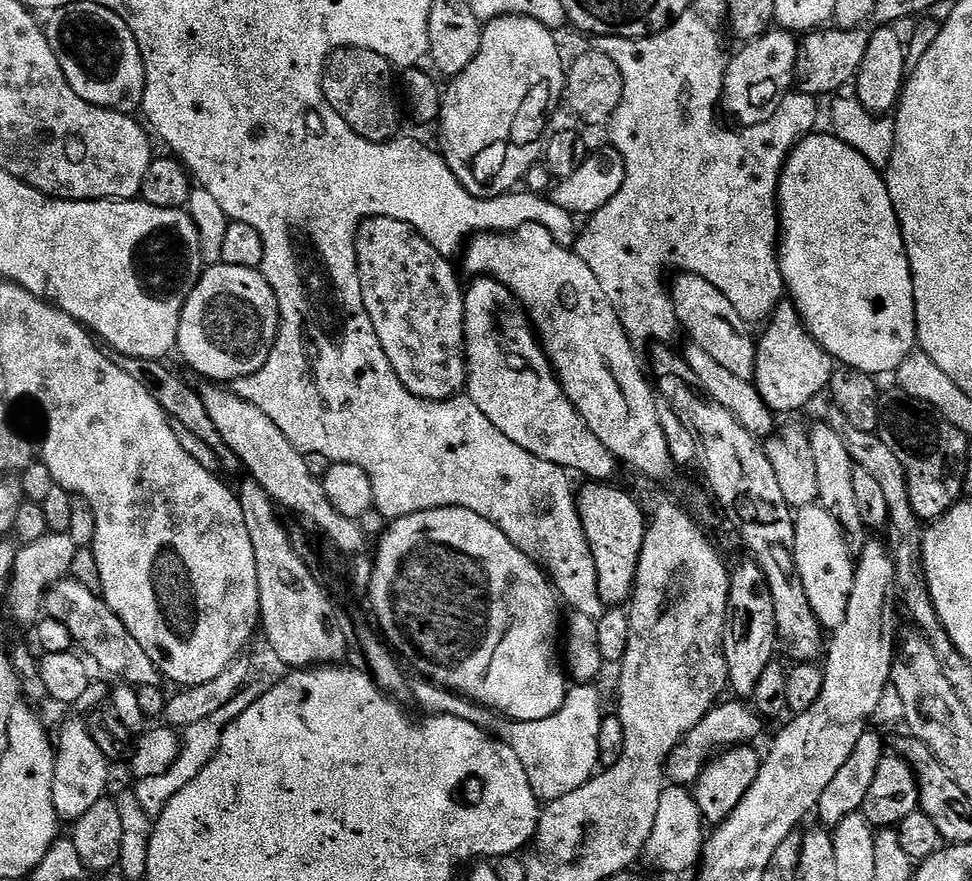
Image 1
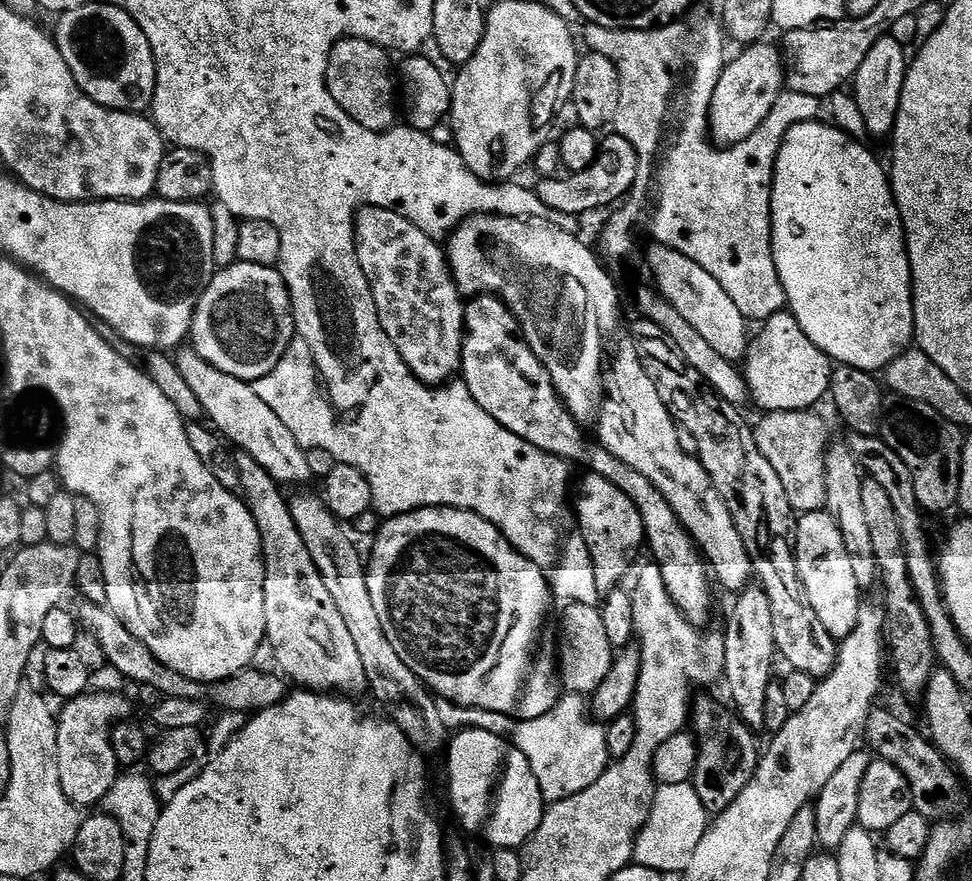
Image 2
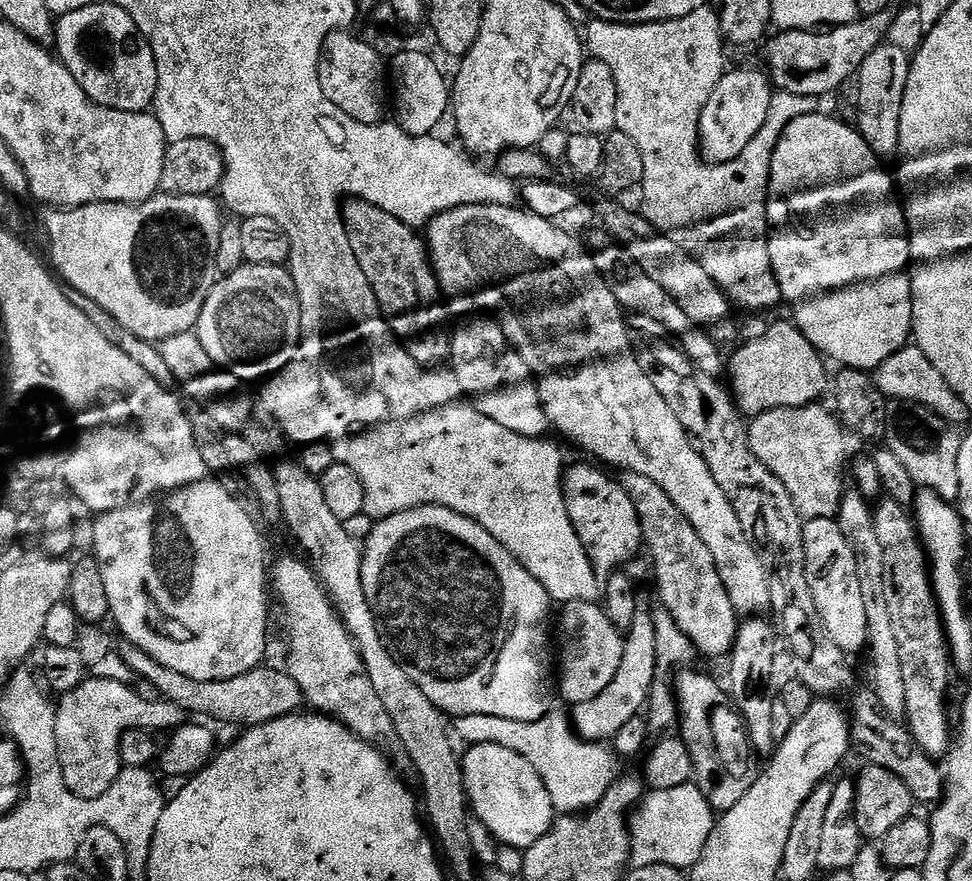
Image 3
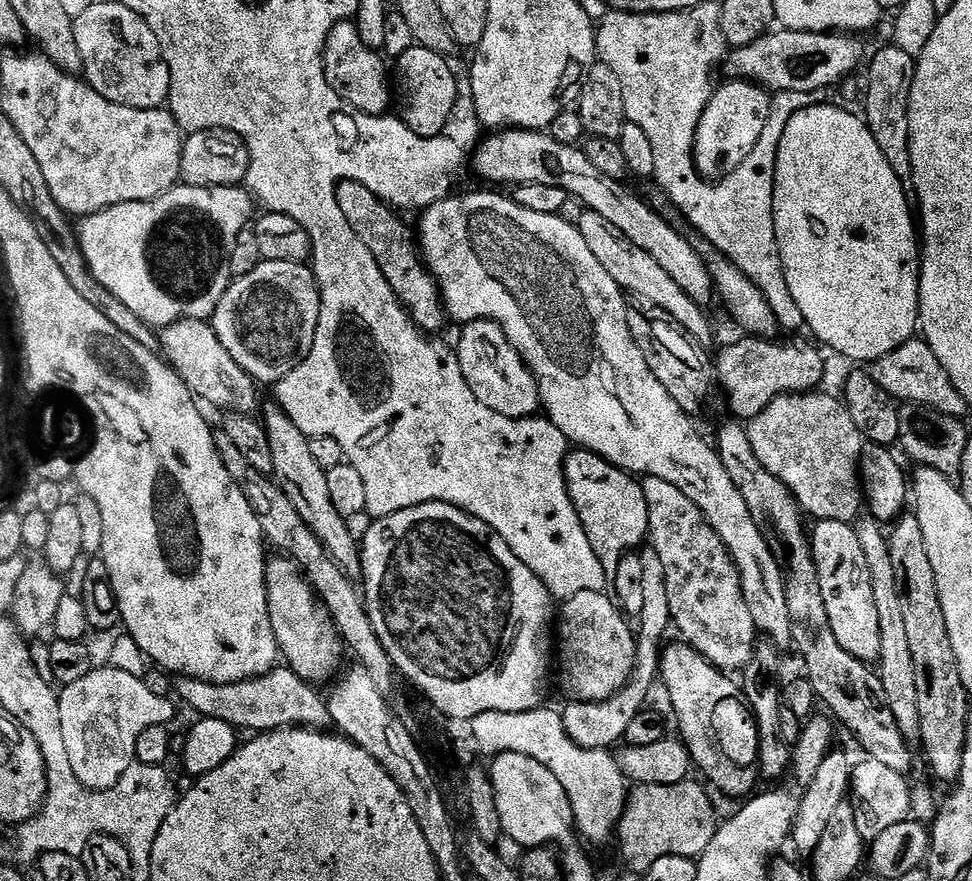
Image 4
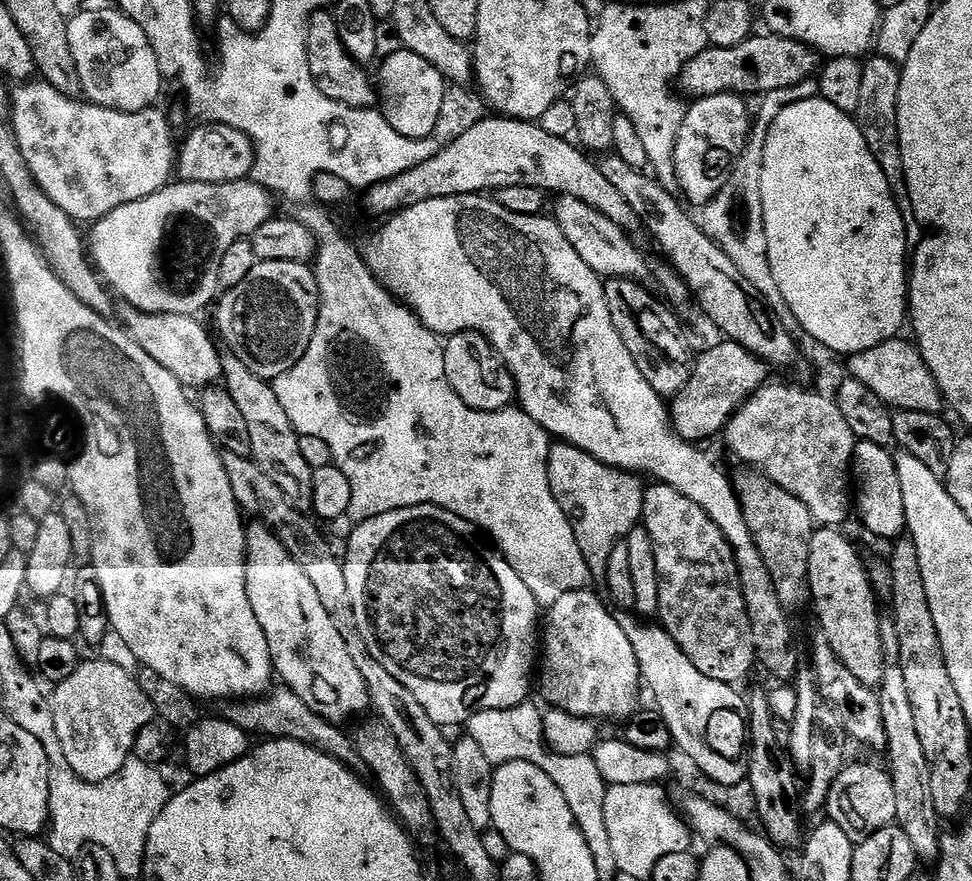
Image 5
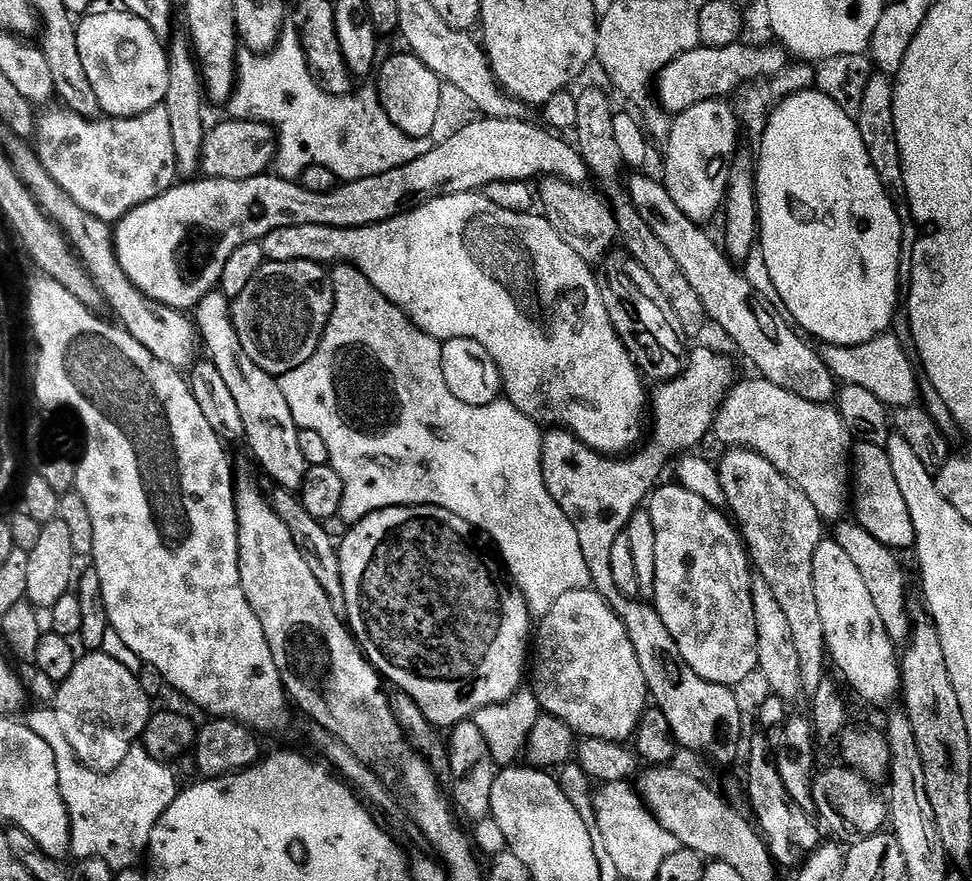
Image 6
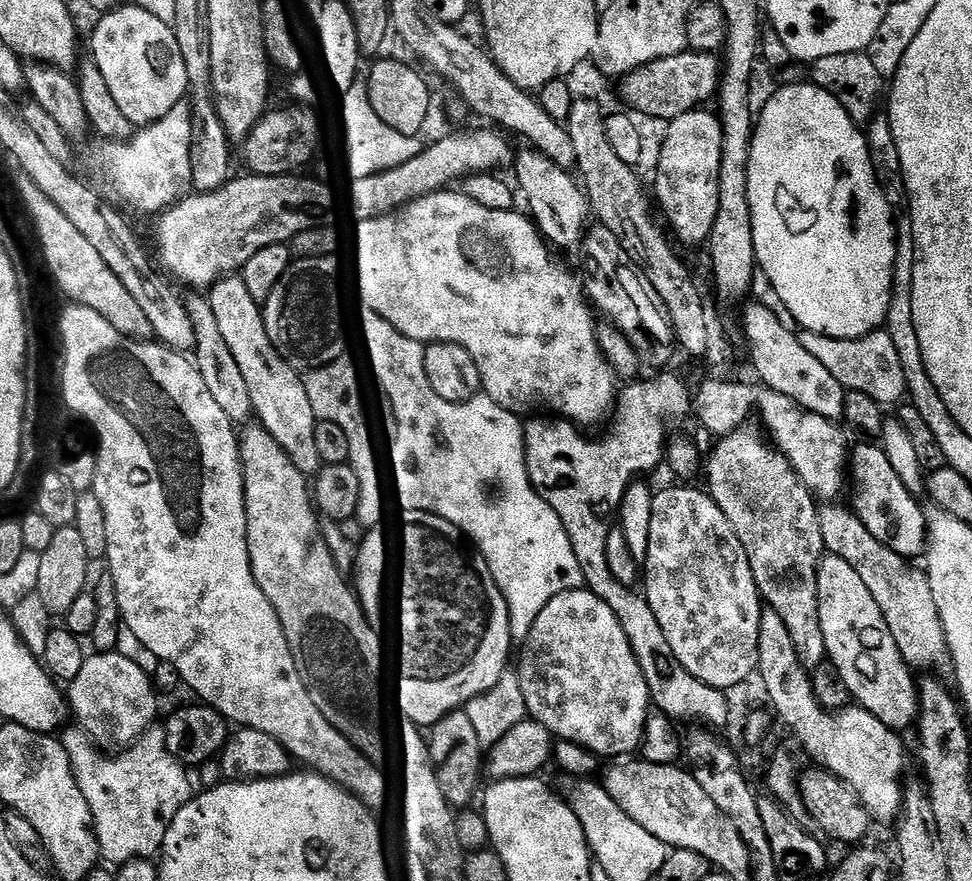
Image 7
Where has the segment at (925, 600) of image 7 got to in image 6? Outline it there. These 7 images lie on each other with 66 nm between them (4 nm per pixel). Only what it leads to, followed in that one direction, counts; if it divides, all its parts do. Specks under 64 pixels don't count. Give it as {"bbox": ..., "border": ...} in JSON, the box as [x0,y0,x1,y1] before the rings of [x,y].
{"bbox":[834,522,914,646],"border":[[[840,522],[835,525],[834,538],[842,550],[854,562],[854,567],[862,573],[866,587],[870,589],[870,595],[874,598],[874,607],[877,608],[882,618],[882,626],[886,626],[886,634],[890,634],[892,643],[897,646],[907,645],[908,637],[912,635],[914,627],[913,617],[908,617],[908,580],[904,577],[904,568],[893,549],[882,546],[874,534],[870,534],[855,522],[844,524]]]}

